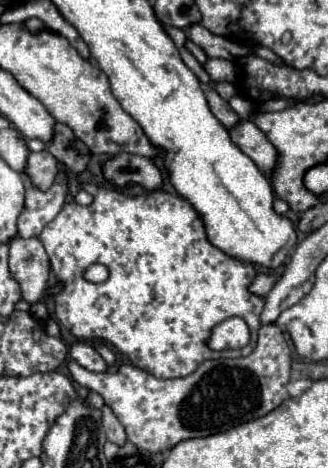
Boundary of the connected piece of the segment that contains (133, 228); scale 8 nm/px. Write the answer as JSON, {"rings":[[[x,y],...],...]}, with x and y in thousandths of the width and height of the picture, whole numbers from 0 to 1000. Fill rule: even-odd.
{"rings":[[[271,395],[265,408],[284,417],[277,438],[253,442],[210,421],[186,455],[119,502],[155,553],[155,575],[192,605],[192,618],[168,630],[168,677],[192,699],[235,724],[338,733],[387,759],[412,784],[497,810],[564,806],[631,767],[741,763],[777,746],[808,652],[802,635],[759,622],[784,579],[765,562],[716,553],[643,524],[619,464],[576,429],[491,404],[436,417],[381,417],[357,404]],[[284,562],[308,562],[332,575],[326,600],[277,605],[253,596],[253,579]],[[698,677],[747,682],[765,703],[759,737],[716,750],[637,746],[649,699]]]}

